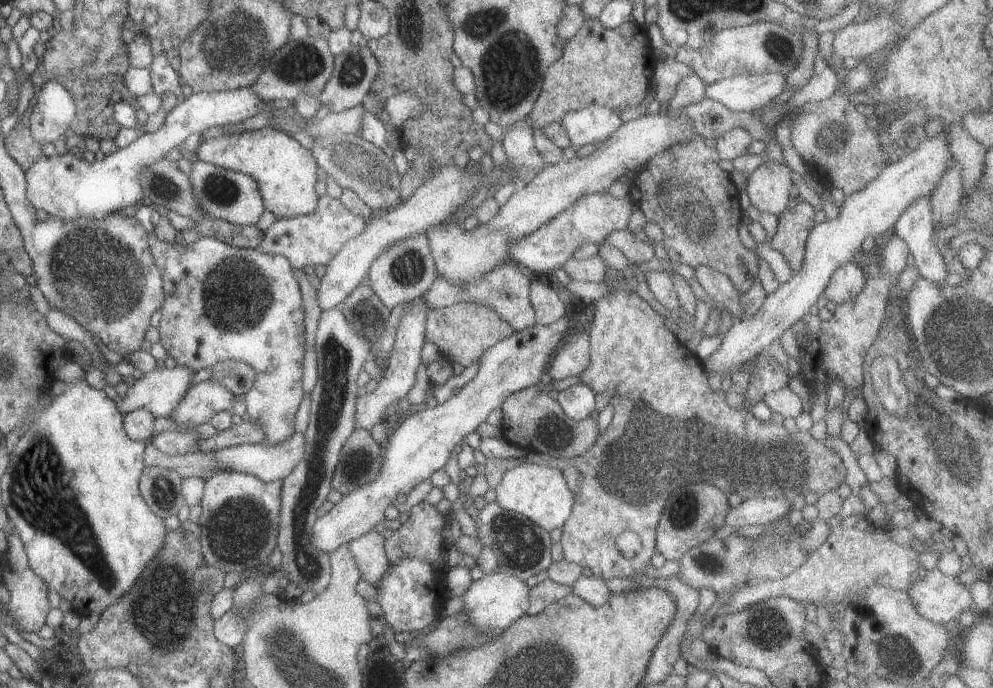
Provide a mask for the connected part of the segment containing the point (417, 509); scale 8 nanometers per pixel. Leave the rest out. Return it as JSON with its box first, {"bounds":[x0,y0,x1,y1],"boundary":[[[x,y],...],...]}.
{"bounds":[384,501,447,566],"boundary":[[[426,501],[415,504],[415,506],[409,508],[408,512],[407,520],[393,530],[393,534],[389,538],[385,539],[384,553],[388,560],[388,566],[391,566],[401,556],[423,560],[423,562],[433,564],[433,566],[441,564],[441,551],[443,548],[441,532],[443,531],[443,527],[447,525],[445,523],[446,516],[441,515],[435,509],[435,506]]]}

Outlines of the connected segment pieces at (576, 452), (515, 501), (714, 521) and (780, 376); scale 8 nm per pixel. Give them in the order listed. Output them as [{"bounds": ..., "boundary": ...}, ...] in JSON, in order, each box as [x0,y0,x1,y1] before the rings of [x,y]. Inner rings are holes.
[{"bounds":[499,385,598,459],"boundary":[[[538,385],[528,386],[512,393],[500,404],[502,418],[499,426],[501,438],[518,447],[537,451],[556,459],[579,456],[585,452],[598,435],[596,413],[580,421],[571,420],[561,410],[556,400],[550,398]]]},{"bounds":[494,460,574,532],"boundary":[[[527,460],[514,465],[501,476],[499,484],[495,486],[494,501],[506,511],[522,514],[539,528],[550,532],[554,528],[561,528],[567,520],[574,501],[573,495],[567,490],[565,479],[559,469],[553,466],[543,466],[529,463]]]},{"bounds":[655,481,730,560],"boundary":[[[691,481],[672,490],[663,504],[661,518],[657,523],[655,552],[659,552],[665,560],[678,560],[691,547],[711,539],[714,532],[724,526],[723,518],[730,507],[727,505],[727,497],[709,481]]]},{"bounds":[741,350,790,411],"boundary":[[[767,350],[758,352],[742,369],[749,374],[741,404],[741,409],[746,411],[768,392],[787,386],[790,379],[787,370],[783,369]]]}]

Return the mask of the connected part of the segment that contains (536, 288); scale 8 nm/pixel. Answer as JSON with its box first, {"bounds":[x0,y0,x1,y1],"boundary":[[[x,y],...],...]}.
{"bounds":[528,280,568,326],"boundary":[[[537,280],[530,281],[528,299],[533,308],[535,323],[541,326],[557,322],[568,312],[549,284],[541,284]]]}

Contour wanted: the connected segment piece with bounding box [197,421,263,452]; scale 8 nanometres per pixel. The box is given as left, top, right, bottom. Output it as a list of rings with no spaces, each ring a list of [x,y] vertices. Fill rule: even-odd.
[[[241,421],[241,424],[232,424],[225,430],[217,431],[211,438],[197,438],[199,451],[213,451],[239,446],[241,444],[255,444],[263,440],[263,432],[259,424],[251,421]]]

